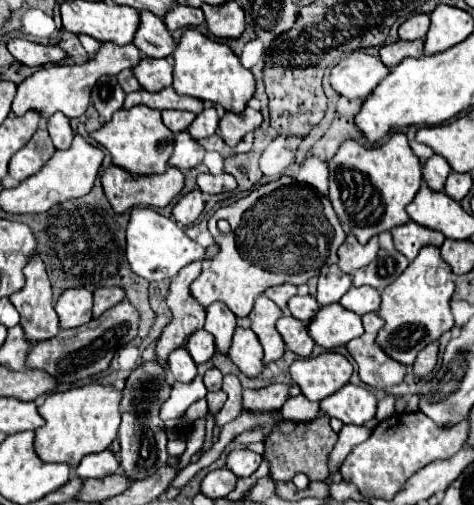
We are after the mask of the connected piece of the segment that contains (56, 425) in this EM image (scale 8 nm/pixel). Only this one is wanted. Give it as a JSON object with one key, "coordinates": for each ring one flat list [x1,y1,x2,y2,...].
{"coordinates":[[87,384,67,392,49,394,45,404,39,408,39,414,47,424,35,432,35,450,39,458,45,462,67,462,71,468,75,468,83,456,107,450,115,440,121,422,119,402,121,392,113,386,101,384]]}

